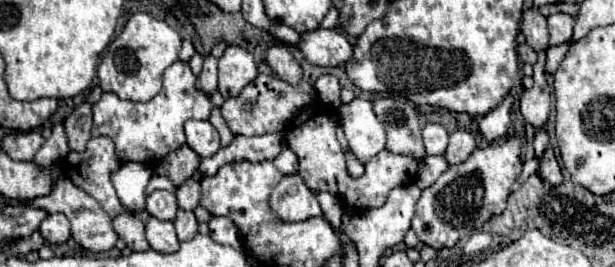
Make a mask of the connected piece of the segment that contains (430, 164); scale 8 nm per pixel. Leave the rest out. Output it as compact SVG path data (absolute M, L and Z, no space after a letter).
M430 155L426 159L420 161L420 169L418 169L418 177L416 177L416 185L420 189L430 187L432 183L436 183L436 179L448 169L448 161L444 155Z

